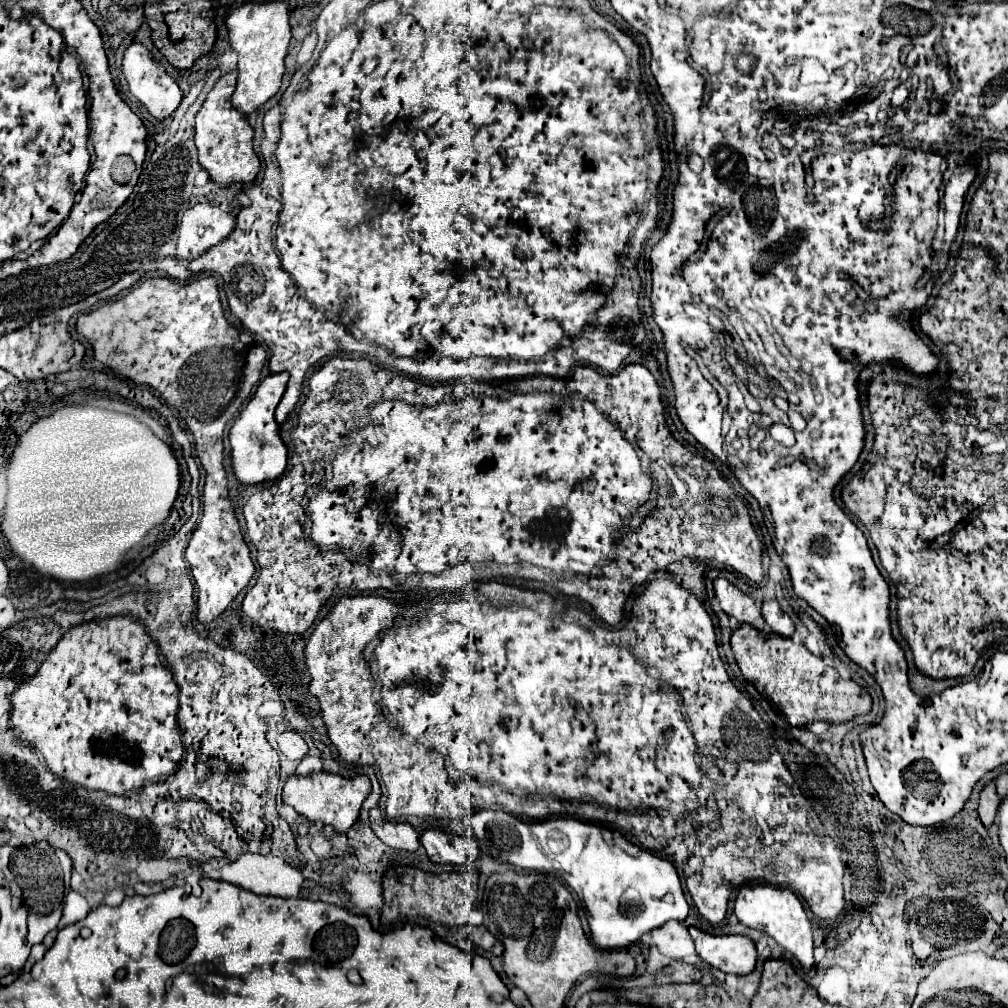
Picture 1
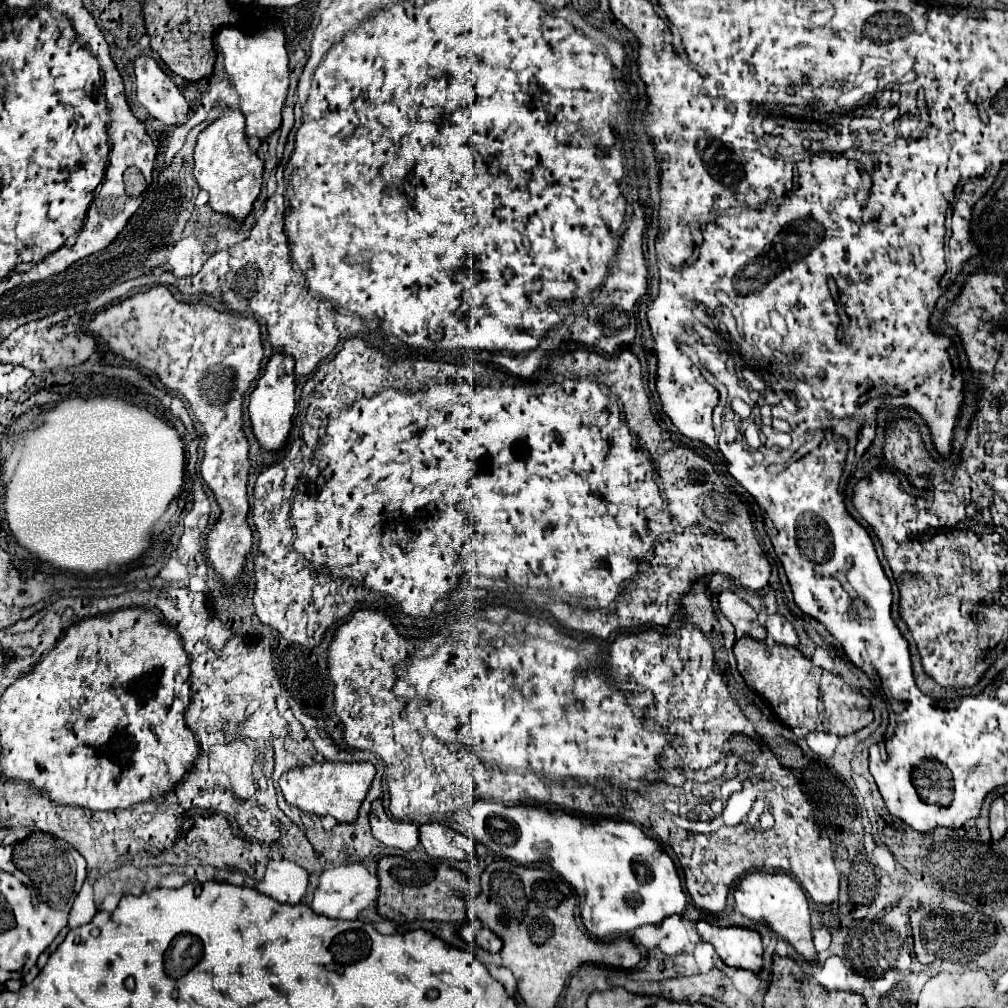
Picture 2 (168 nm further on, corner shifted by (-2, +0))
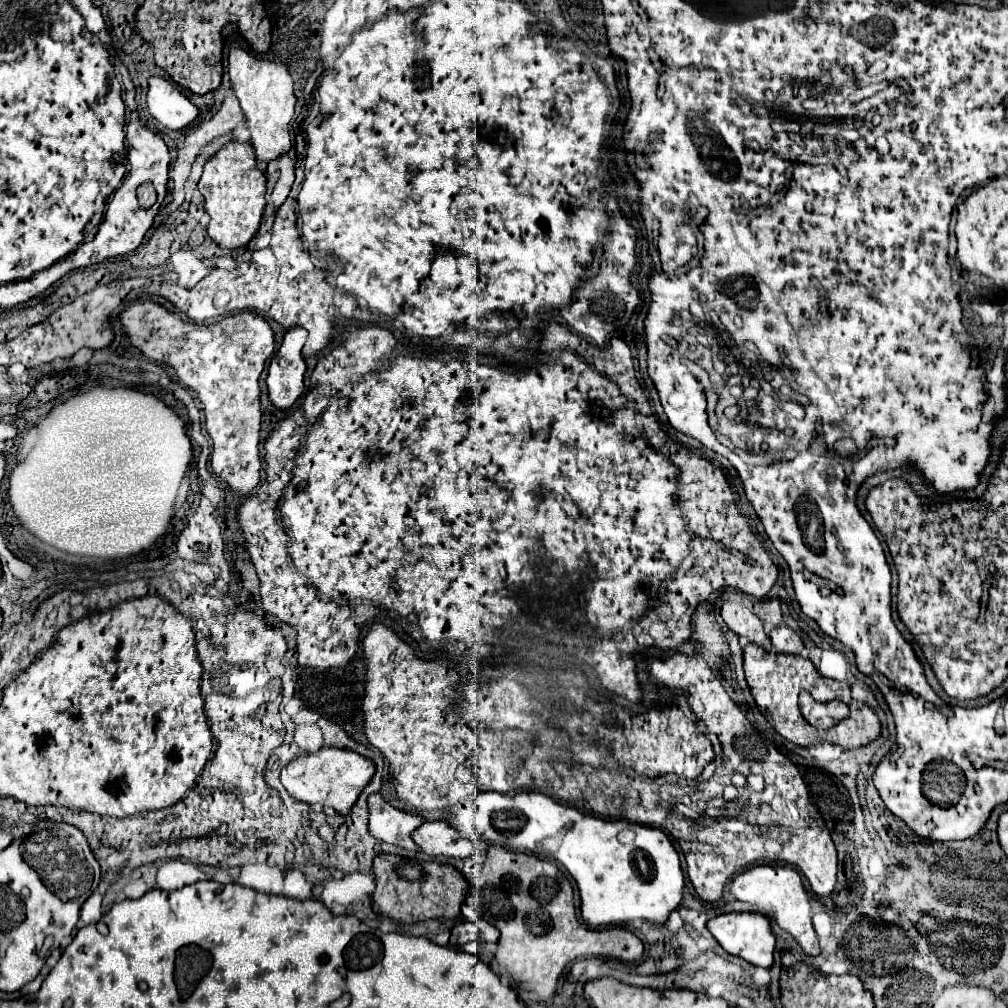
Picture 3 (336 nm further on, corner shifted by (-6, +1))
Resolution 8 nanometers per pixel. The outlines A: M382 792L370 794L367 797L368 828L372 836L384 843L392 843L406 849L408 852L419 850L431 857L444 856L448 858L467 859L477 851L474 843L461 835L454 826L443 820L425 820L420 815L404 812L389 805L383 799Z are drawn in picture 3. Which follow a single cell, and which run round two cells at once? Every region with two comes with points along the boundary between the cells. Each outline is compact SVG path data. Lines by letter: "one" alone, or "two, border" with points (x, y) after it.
A: two, border (424, 819), (411, 833), (411, 839), (419, 849)

